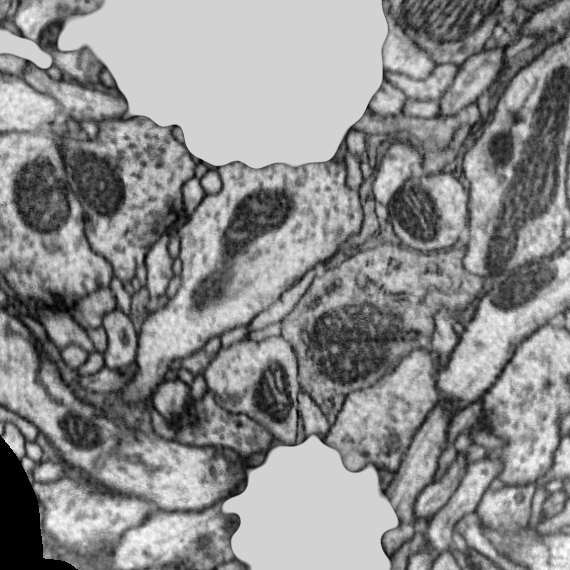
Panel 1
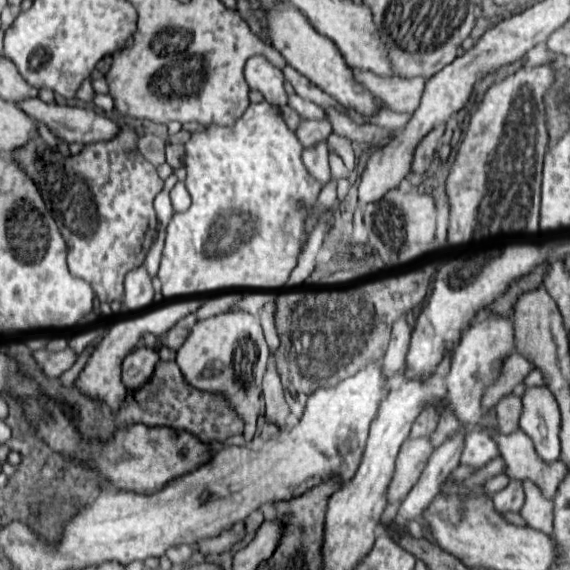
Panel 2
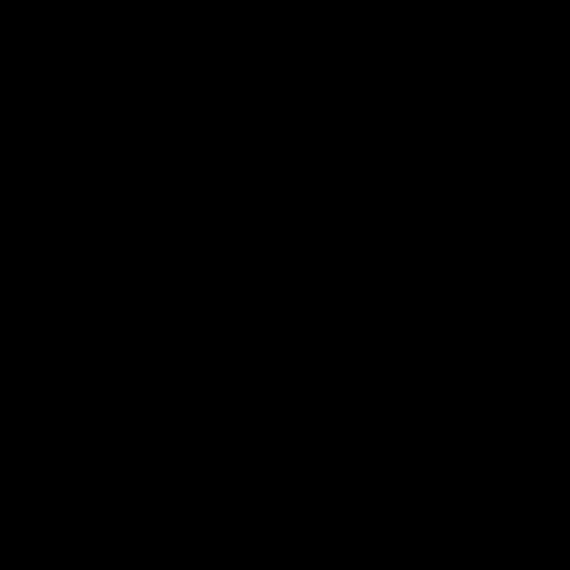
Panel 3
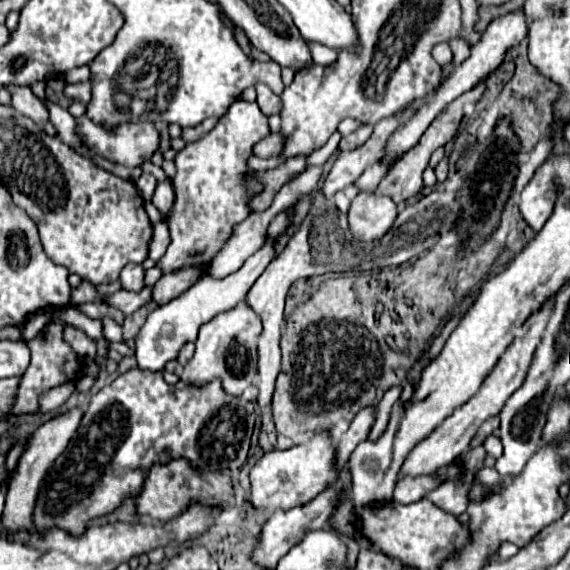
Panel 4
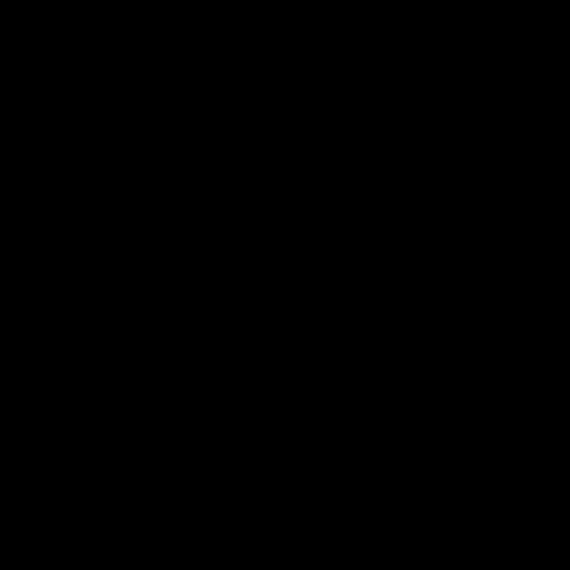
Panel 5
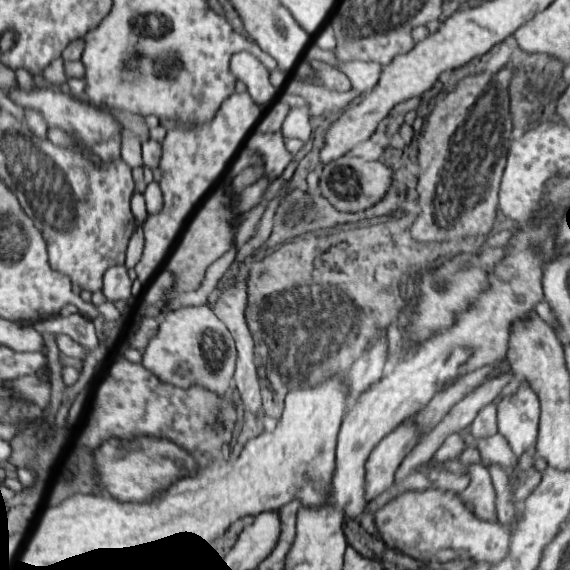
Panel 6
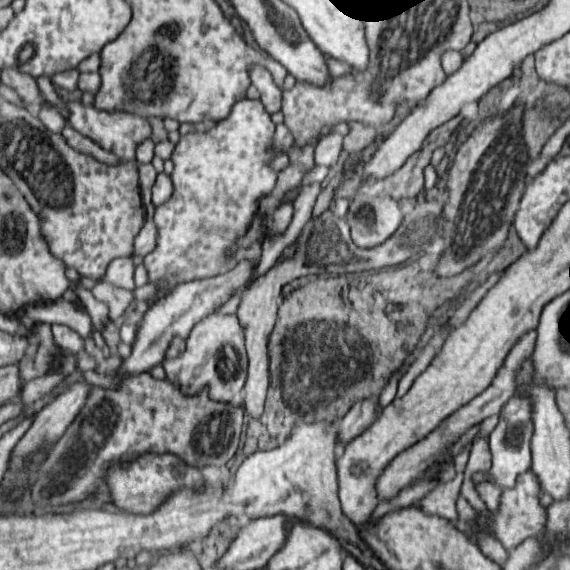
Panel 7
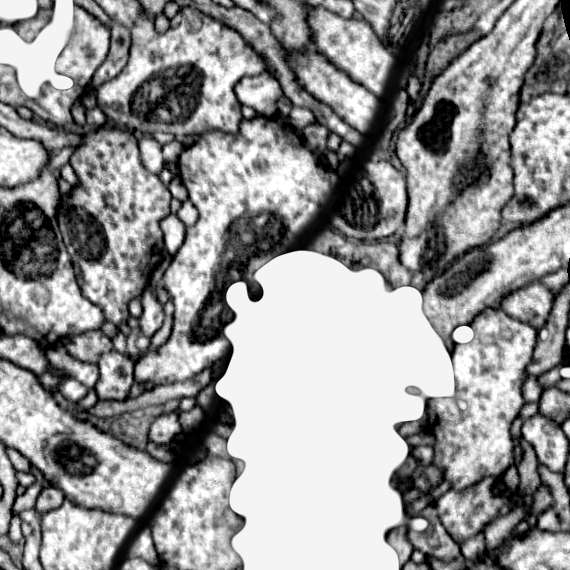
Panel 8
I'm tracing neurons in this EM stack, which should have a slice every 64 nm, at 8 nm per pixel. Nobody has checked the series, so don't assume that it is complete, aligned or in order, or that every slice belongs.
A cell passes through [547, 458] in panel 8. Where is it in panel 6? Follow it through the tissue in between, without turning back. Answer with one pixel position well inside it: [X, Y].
[519, 417]

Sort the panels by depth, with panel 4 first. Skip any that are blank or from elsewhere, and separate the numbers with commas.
4, 7, 6, 2, 1, 8

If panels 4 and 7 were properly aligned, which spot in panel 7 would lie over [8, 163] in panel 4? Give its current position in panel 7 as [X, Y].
[9, 153]

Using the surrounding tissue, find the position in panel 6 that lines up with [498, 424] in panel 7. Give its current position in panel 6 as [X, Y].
[507, 393]

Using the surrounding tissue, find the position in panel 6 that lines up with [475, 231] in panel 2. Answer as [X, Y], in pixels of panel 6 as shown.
[437, 192]

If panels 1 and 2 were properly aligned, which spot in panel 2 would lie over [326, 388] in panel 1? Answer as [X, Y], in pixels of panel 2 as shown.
[294, 380]

